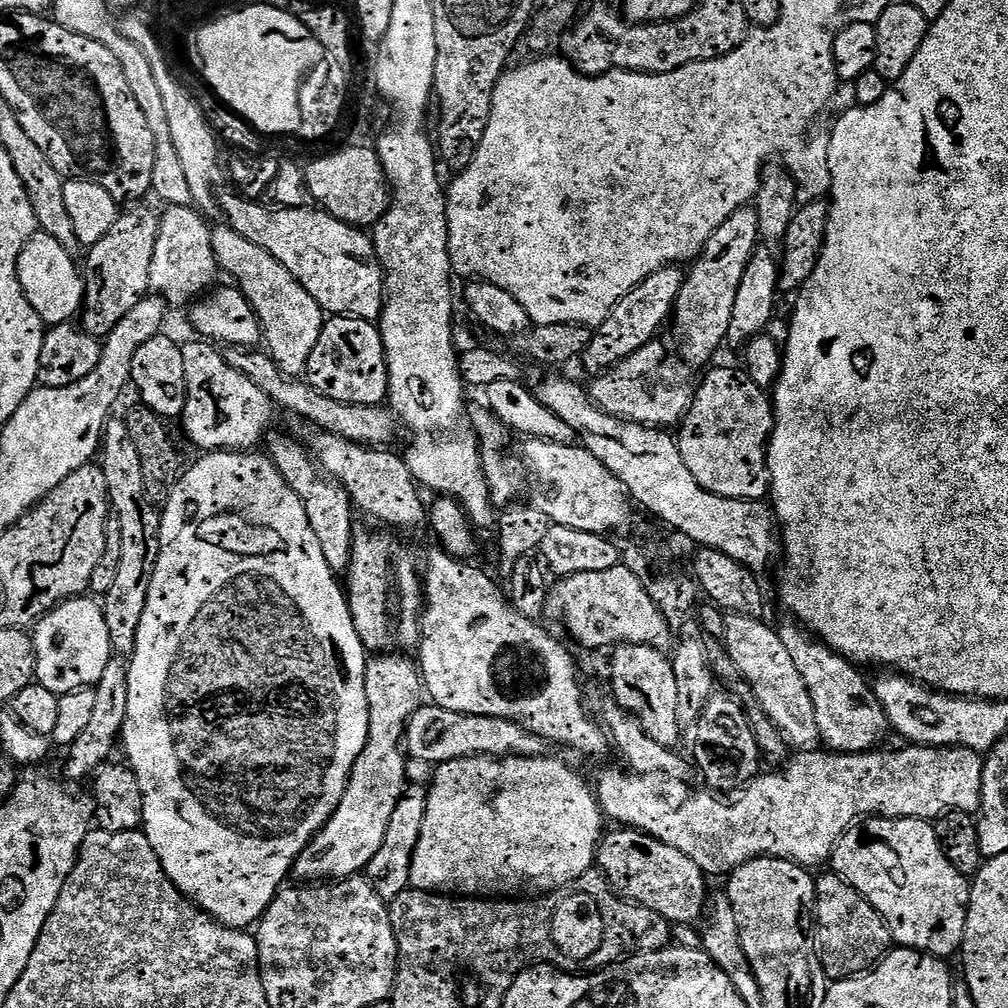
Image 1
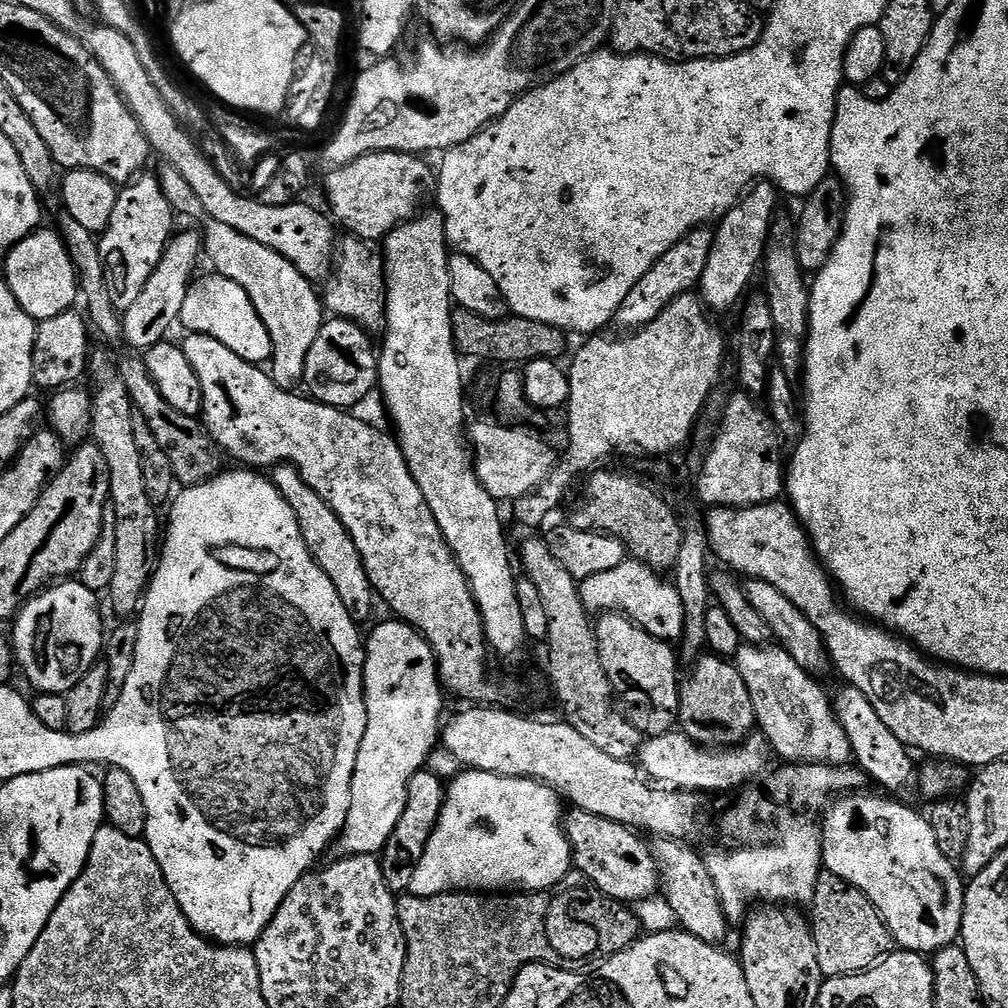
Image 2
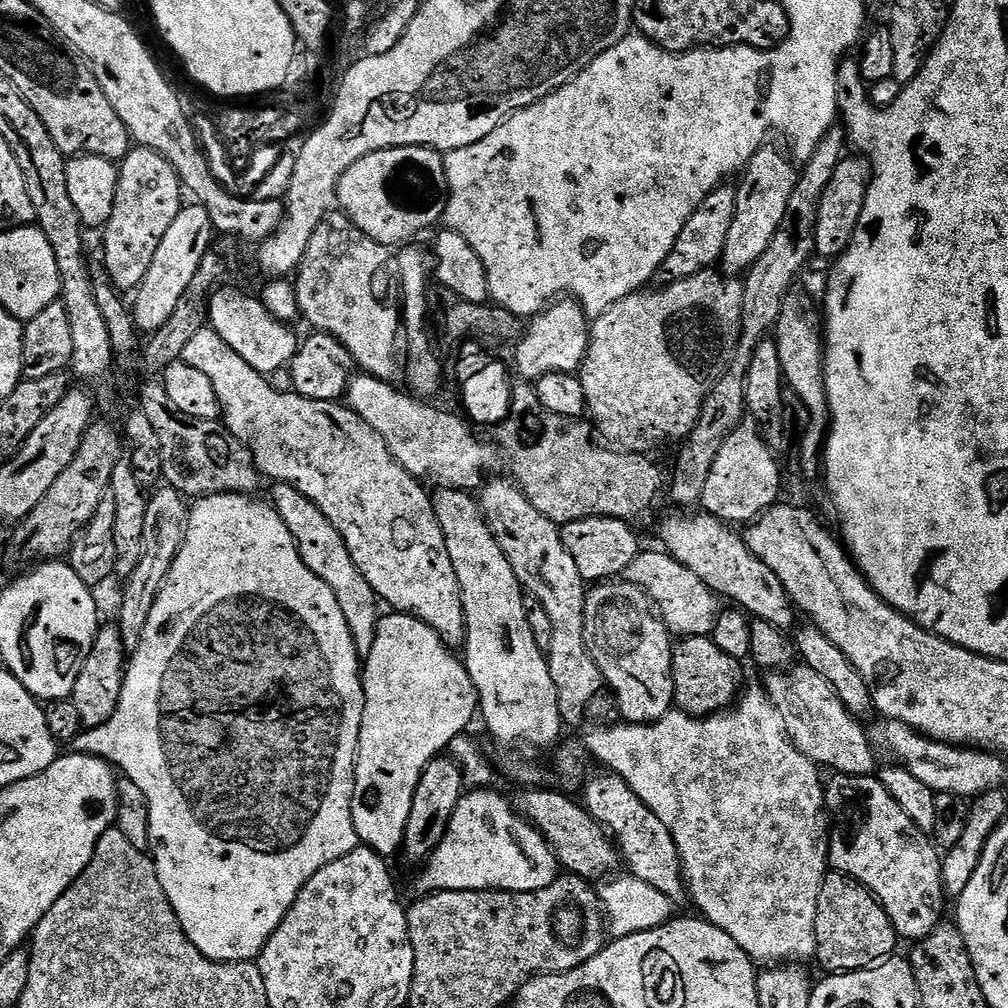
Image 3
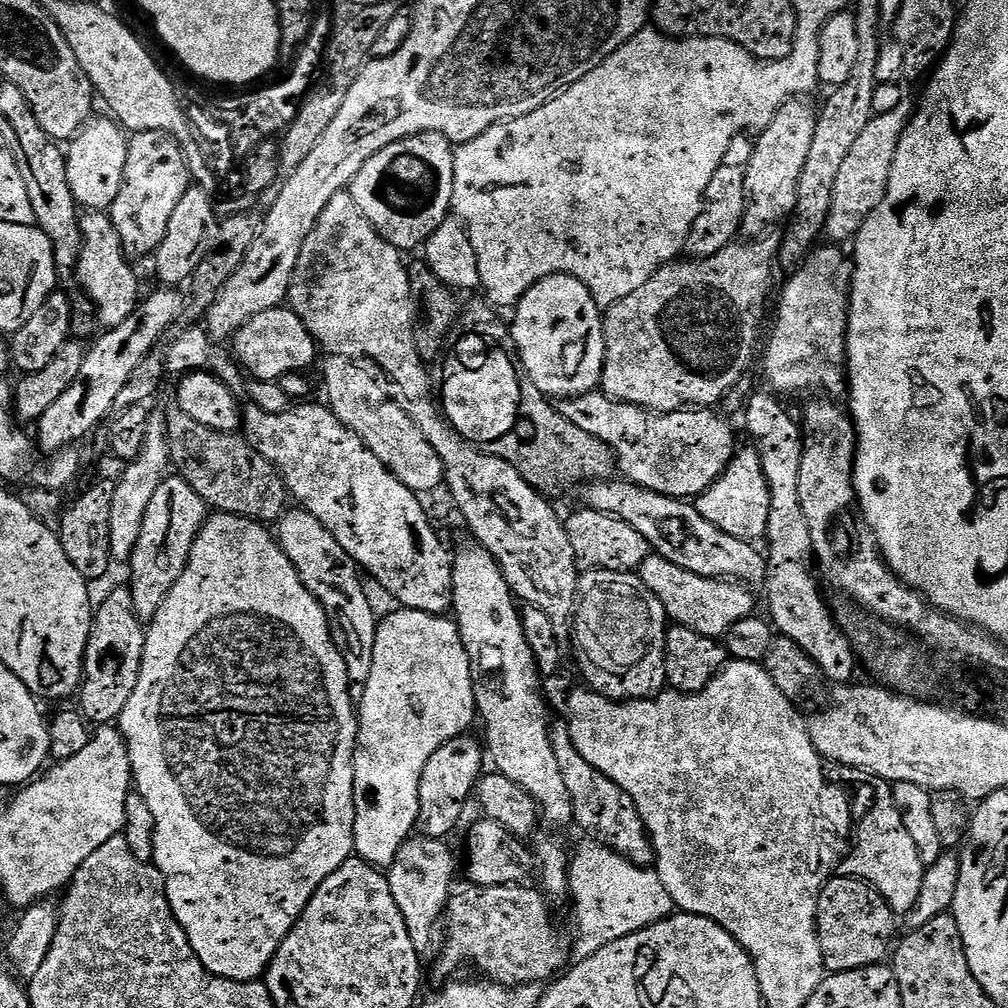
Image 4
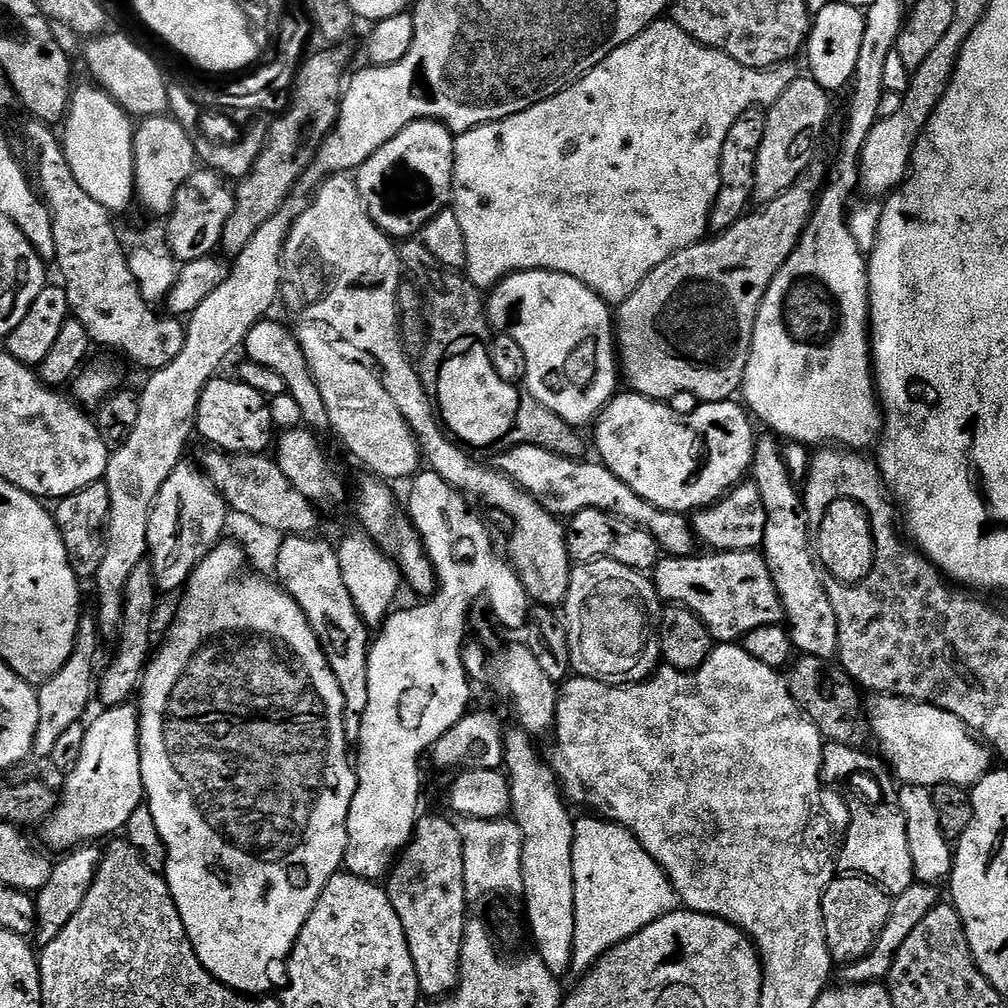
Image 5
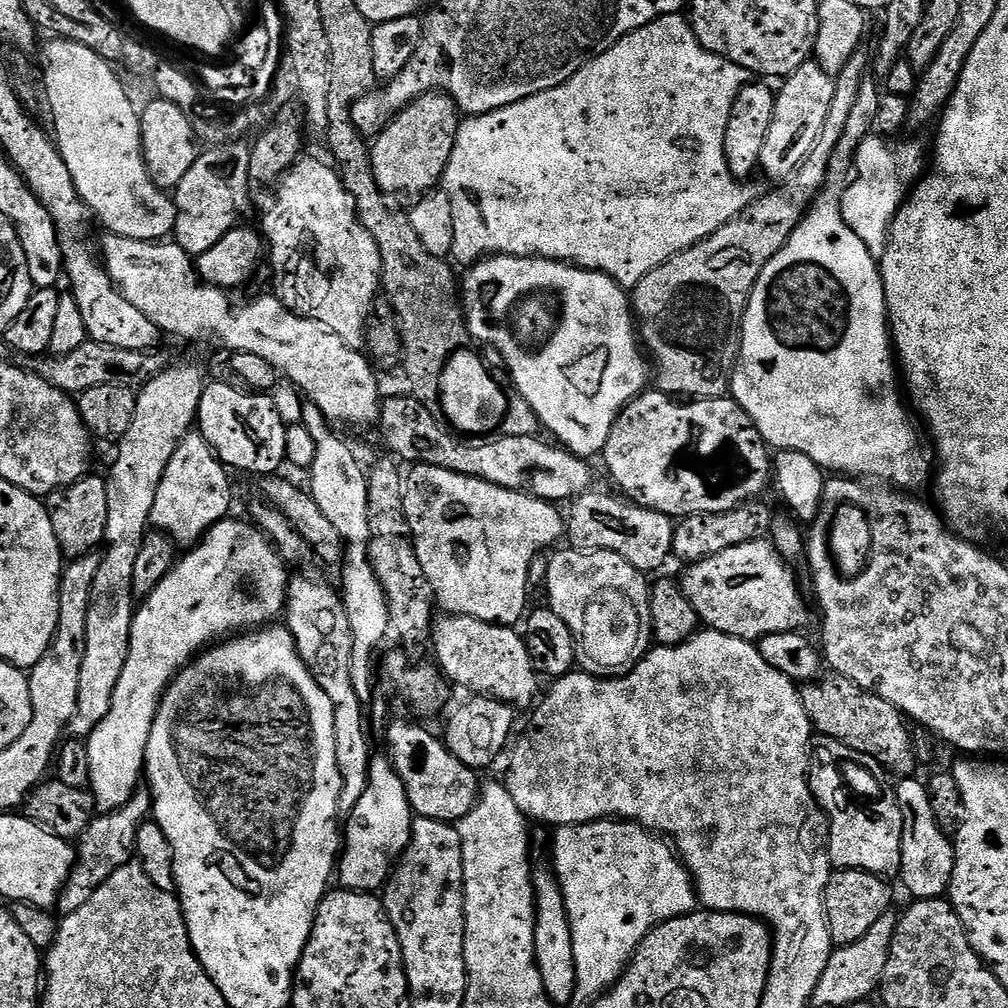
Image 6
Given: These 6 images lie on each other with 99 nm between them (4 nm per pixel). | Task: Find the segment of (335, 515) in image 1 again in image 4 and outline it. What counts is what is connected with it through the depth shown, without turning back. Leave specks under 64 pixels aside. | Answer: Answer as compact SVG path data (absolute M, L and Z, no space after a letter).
M292 506L284 512L278 521L274 535L280 542L280 548L294 562L306 590L318 598L322 610L328 616L328 625L332 631L332 641L338 646L346 662L348 679L353 685L363 686L370 678L370 666L374 666L374 638L378 615L372 609L372 600L360 581L361 569L338 546L334 534L314 518L305 508Z

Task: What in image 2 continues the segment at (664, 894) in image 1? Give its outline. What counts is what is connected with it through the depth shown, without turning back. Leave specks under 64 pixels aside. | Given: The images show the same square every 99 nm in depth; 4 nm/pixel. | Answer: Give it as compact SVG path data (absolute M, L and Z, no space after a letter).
M572 808L564 820L564 835L572 847L573 865L595 891L608 899L632 906L661 891L660 867L652 857L649 841L639 840L637 833L625 824Z

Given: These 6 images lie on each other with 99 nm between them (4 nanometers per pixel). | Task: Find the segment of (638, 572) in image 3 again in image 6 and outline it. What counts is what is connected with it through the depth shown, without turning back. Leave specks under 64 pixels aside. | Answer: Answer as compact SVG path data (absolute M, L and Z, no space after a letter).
M767 539L751 540L738 546L730 546L730 550L722 550L703 560L689 563L684 577L678 583L685 598L692 603L694 610L700 615L701 621L711 631L737 636L743 640L759 642L763 636L779 632L794 632L807 629L808 604L787 568L785 557Z

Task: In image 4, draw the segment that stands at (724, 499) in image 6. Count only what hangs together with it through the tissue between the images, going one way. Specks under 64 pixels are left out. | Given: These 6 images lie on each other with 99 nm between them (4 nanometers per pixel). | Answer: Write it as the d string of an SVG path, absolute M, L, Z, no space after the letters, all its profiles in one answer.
M600 390L561 399L558 410L563 416L570 418L574 426L586 430L586 434L594 434L594 438L610 446L610 450L616 456L619 475L623 479L663 496L695 498L702 495L715 480L719 480L738 447L736 432L731 424L733 421L719 411L716 413L716 410L650 412L646 408L639 408L621 400L611 400Z

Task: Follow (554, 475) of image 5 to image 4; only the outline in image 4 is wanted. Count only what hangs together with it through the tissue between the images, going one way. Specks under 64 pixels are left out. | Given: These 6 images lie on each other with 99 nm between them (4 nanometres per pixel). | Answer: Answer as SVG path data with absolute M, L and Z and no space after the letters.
M623 478L594 480L591 484L583 485L582 492L583 507L617 516L622 518L622 522L630 522L630 526L634 526L634 530L646 538L649 549L655 555L666 558L666 562L674 562L674 566L682 566L682 570L703 576L735 578L749 586L763 585L767 581L765 553L761 549L759 552L756 549L759 547L753 541L734 538L726 534L726 530L718 530L714 522L706 522L706 518L698 514L695 503L687 499L663 496Z

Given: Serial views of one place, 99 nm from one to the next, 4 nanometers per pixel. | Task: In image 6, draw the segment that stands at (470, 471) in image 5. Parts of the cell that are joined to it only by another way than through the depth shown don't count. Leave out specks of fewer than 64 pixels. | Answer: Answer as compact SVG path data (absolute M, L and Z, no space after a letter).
M307 158L297 160L295 166L280 177L276 190L276 201L273 202L272 209L264 216L265 229L263 228L266 233L267 245L270 247L270 260L272 256L272 272L276 275L275 297L294 315L303 316L306 319L312 319L314 322L320 323L322 327L328 328L329 331L337 335L342 342L348 344L351 348L363 349L366 344L368 321L382 292L384 270L382 268L382 254L378 250L378 242L374 242L374 238L370 238L370 230L366 230L366 226L362 226L362 222L356 213L354 198L344 188L344 181L341 180L339 171L333 165L331 168L330 165L323 164L320 160L307 160Z

